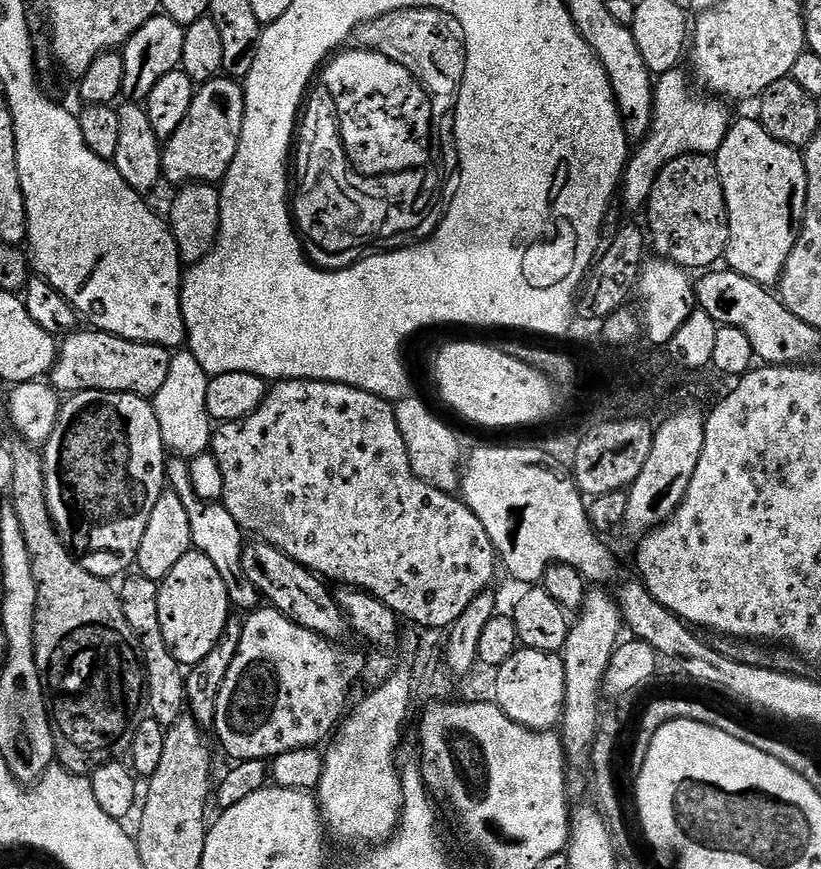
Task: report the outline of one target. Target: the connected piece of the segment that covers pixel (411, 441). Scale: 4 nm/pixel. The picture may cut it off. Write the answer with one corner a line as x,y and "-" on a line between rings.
409,394
402,400
395,401
396,421
398,430
402,430
402,438
406,442
406,450
410,458
410,466
414,474
430,486
434,486
443,492
455,493
460,486
460,477
462,475
462,452
460,456
460,440
419,400
415,394

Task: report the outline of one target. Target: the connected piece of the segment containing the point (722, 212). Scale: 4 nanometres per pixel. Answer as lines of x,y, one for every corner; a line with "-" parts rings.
679,156
667,164
648,195
647,212
651,247
662,259
677,264
677,269
708,270
725,259
730,226
722,178
712,156

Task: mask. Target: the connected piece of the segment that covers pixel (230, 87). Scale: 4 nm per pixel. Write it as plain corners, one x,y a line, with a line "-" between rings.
217,78
199,85
194,102
182,126
174,130
169,140
163,141
160,166
165,181
185,184
211,184
223,181
230,162
238,154
238,142
242,138
244,121
244,85
231,78

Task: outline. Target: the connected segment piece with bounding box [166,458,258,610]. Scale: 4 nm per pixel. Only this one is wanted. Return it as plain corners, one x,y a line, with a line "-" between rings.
172,458
166,464
166,484
171,491
182,498
182,506
186,506
186,514
190,514
190,534
192,535
192,547
197,552
206,554
218,574
222,574
222,582
226,582
228,599
231,607
252,610
257,607
258,593
254,582
246,578
246,570
242,570
242,554
246,543
246,534
234,522
230,510
226,510
223,503
215,500
203,500
194,494
194,485
190,483
190,466
187,459

